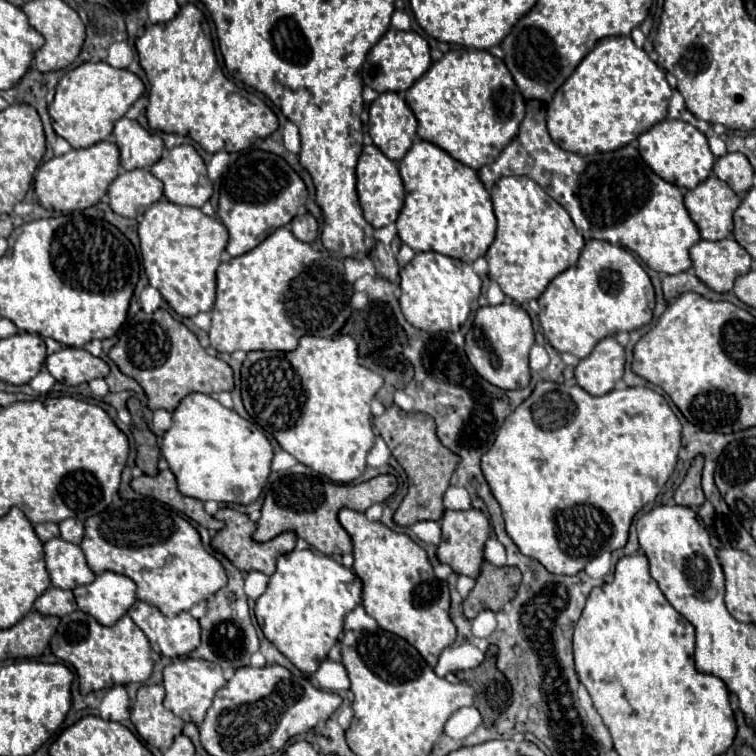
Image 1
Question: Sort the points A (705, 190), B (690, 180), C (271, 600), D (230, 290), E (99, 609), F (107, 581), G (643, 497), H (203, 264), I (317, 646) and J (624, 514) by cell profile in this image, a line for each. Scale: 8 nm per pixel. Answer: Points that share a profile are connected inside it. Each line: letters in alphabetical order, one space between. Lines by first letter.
A
B
C I
D
E F
G J
H

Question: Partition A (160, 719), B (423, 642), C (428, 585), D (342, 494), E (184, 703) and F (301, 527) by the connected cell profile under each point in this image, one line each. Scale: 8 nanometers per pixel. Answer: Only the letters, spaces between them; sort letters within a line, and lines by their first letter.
A
B C
D F
E

